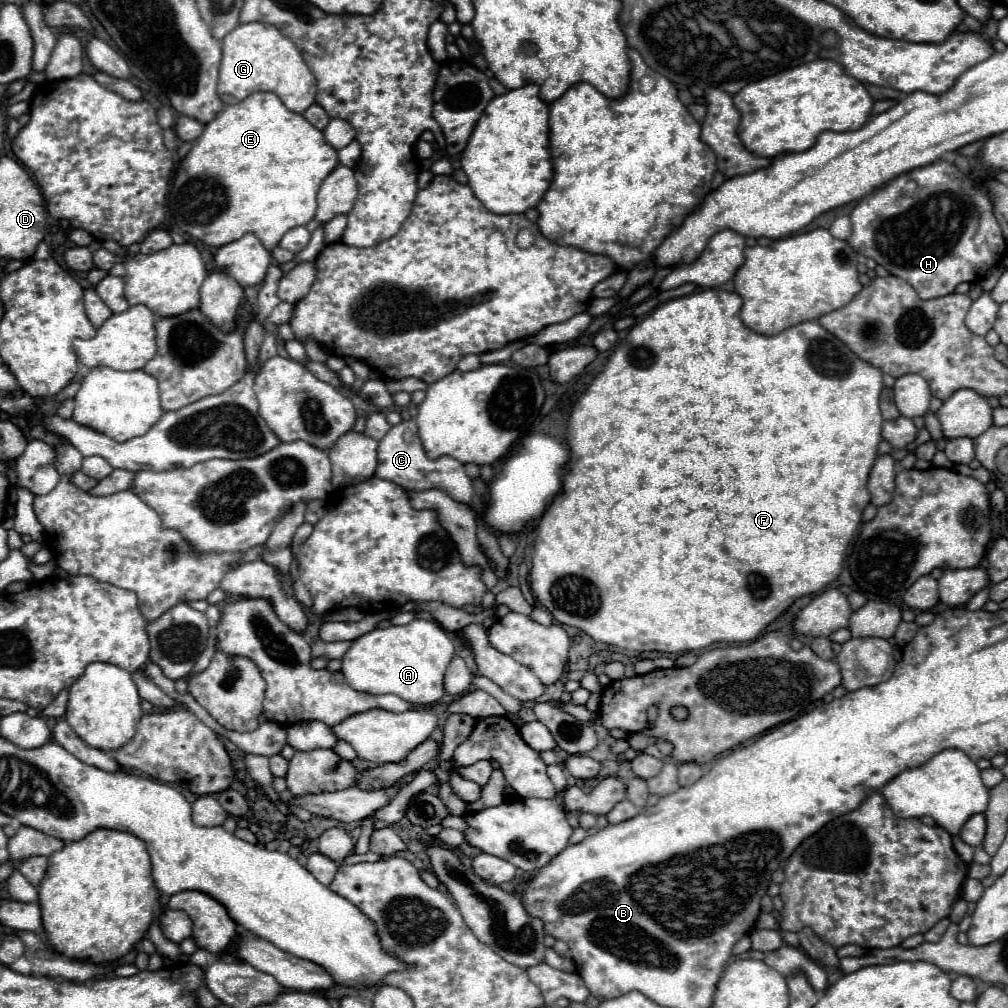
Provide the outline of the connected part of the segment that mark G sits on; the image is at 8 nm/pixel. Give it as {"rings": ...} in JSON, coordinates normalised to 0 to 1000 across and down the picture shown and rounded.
{"rings":[[[258,22],[236,24],[222,40],[216,42],[220,46],[220,63],[218,77],[214,79],[214,91],[222,103],[234,103],[252,91],[272,91],[286,109],[296,113],[312,103],[312,73],[304,65],[294,44],[276,32],[276,28]]]}

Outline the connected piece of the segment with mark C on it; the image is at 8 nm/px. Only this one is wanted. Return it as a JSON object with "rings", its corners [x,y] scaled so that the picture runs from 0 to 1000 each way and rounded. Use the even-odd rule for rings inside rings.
{"rings":[[[403,417],[403,419],[397,419],[397,421],[387,425],[387,429],[377,437],[375,464],[373,464],[371,472],[387,476],[387,478],[391,478],[391,480],[395,480],[395,482],[399,482],[407,488],[435,484],[435,486],[440,486],[446,494],[466,500],[470,488],[468,488],[468,476],[462,472],[460,462],[446,452],[427,456],[421,450],[421,444],[419,444],[419,438],[417,438],[417,433],[415,433],[413,427],[415,425],[413,425],[411,417]]]}

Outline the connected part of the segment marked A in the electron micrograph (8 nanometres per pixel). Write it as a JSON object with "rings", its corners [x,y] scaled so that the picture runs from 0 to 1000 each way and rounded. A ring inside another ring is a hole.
{"rings":[[[413,613],[403,621],[373,623],[351,635],[345,647],[339,651],[339,669],[355,687],[393,688],[407,698],[421,700],[440,690],[438,673],[450,649],[450,635],[438,621]]]}

